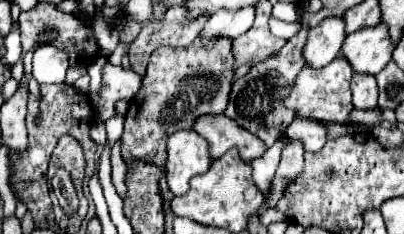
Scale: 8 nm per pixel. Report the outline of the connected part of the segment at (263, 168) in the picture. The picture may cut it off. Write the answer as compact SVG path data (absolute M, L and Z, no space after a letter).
M277 141L271 149L265 151L265 155L261 159L253 159L249 165L253 167L253 179L257 183L257 187L261 189L261 193L267 197L271 193L271 185L273 185L273 177L279 165L279 157L281 157L281 147L283 143Z

